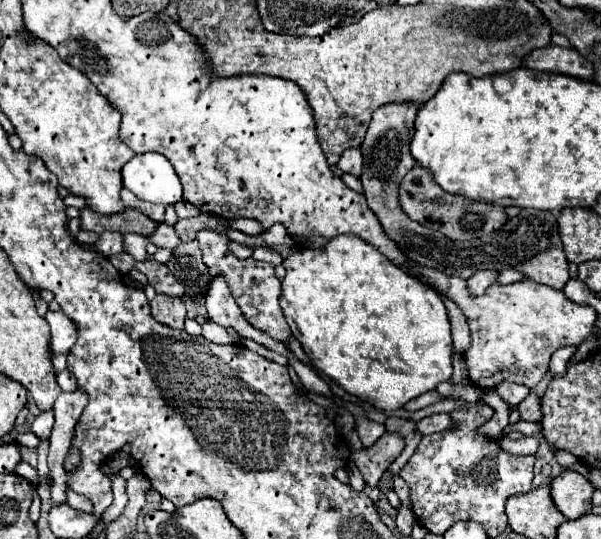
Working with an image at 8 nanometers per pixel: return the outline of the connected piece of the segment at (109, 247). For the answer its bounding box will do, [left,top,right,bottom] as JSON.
[96,232,124,258]

